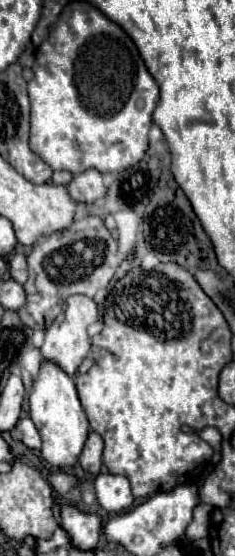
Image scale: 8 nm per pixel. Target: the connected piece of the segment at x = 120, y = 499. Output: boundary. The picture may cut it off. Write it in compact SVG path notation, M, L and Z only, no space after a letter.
M100 473L94 481L96 497L98 503L112 513L120 513L128 509L134 503L130 483L122 475L110 475L110 473Z

